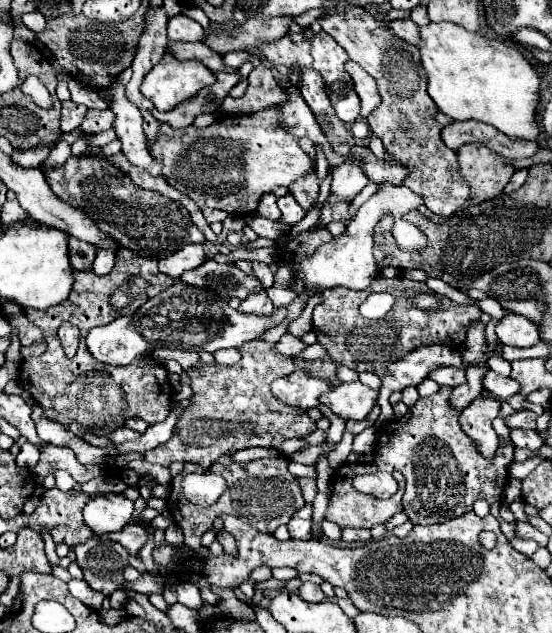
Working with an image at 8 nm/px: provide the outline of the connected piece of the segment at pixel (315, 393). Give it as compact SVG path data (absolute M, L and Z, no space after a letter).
M293 359L293 363L297 363L297 367L291 375L275 379L271 383L273 395L293 407L301 407L301 409L319 407L319 397L325 391L329 391L333 385L325 379L317 379L309 375L305 371L305 367L309 365L307 359Z

